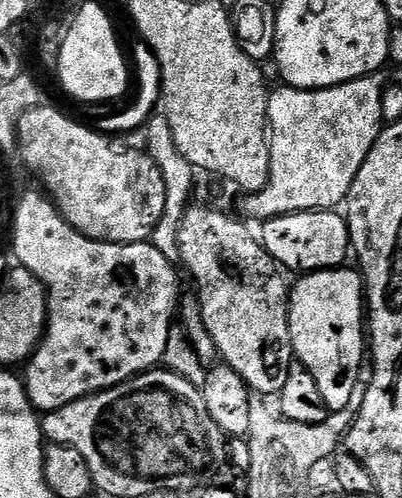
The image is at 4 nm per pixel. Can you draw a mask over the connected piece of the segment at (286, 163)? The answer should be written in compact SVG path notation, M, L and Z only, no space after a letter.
M370 75L360 77L354 81L348 81L342 85L336 85L330 89L291 89L288 87L274 88L269 95L269 154L271 155L271 167L269 168L269 182L263 191L248 194L244 198L245 209L257 220L257 223L264 223L276 217L285 217L289 213L315 213L318 211L333 211L338 208L337 204L344 202L351 191L351 183L355 183L355 175L359 175L359 167L363 167L363 159L371 151L375 139L381 134L383 122L383 91L386 87L384 80L380 81L380 76Z

